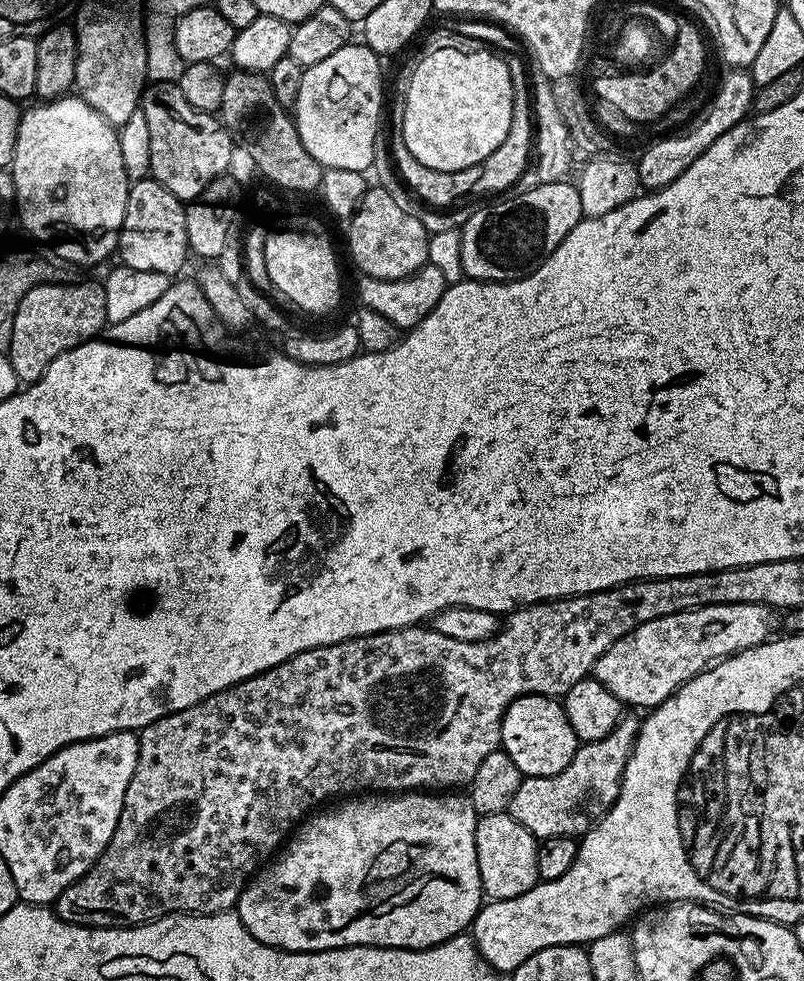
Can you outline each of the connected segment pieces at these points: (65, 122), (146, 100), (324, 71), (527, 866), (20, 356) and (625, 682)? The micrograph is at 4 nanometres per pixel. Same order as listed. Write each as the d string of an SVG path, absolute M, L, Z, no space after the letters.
M79 94L58 96L54 100L37 103L37 108L20 117L16 131L16 145L12 151L10 171L16 191L15 211L33 241L47 244L58 258L88 270L91 264L100 264L117 251L120 227L126 214L126 198L130 181L122 164L119 149L120 133L94 106L86 103Z
M151 83L141 96L141 108L150 133L149 173L179 200L199 199L210 182L230 170L231 133L215 115L192 108L177 83Z
M350 42L342 50L330 54L315 66L305 68L302 86L298 86L298 98L294 105L296 129L302 138L302 146L310 150L310 158L320 163L321 168L337 168L367 173L376 156L376 135L380 132L380 107L385 107L384 84L380 81L381 57L368 49L363 42Z
M507 810L479 817L476 822L476 853L478 854L478 874L483 895L489 901L493 901L513 900L526 894L526 890L530 890L540 880L538 874L539 849L537 837L532 836L530 830L526 830L526 826L522 826L522 822L515 820Z
M88 283L34 286L34 290L18 302L18 310L10 325L7 355L25 385L34 383L58 354L66 354L66 350L94 340L105 331L108 319L104 285Z
M723 604L670 614L666 618L654 618L638 626L630 634L618 638L618 642L614 642L614 646L610 646L606 654L597 658L591 675L598 682L602 682L602 686L606 686L606 690L610 690L610 694L614 694L614 698L618 698L621 704L633 704L636 708L651 710L666 702L666 698L670 698L677 688L690 682L690 678L706 668L711 668L717 660L725 660L736 652L765 643L773 635L772 616L773 609L764 604Z

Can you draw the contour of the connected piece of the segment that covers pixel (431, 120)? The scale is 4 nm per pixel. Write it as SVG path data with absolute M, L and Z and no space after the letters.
M461 48L425 51L422 56L412 68L413 78L405 94L405 118L401 130L406 149L423 166L433 170L458 171L475 164L483 165L485 158L502 146L512 125L512 108L518 102L507 62L488 50L466 52Z

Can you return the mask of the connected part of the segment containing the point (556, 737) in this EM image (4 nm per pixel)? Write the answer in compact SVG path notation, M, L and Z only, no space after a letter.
M523 696L511 704L502 718L499 747L514 758L514 766L518 766L521 777L553 776L570 766L578 741L574 726L570 726L570 718L566 718L564 705L559 699Z

